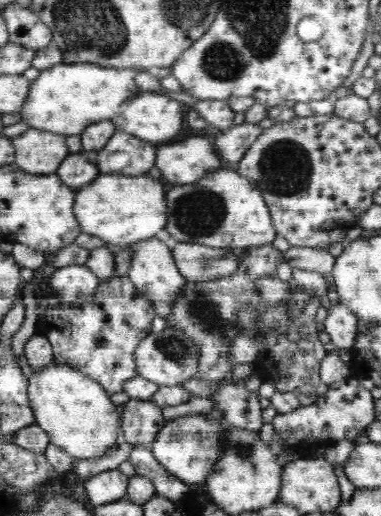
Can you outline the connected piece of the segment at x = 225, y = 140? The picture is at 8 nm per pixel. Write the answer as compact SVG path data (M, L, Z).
M244 122L229 127L224 133L220 132L213 139L217 152L228 166L234 167L253 146L255 139L263 129L257 123Z

